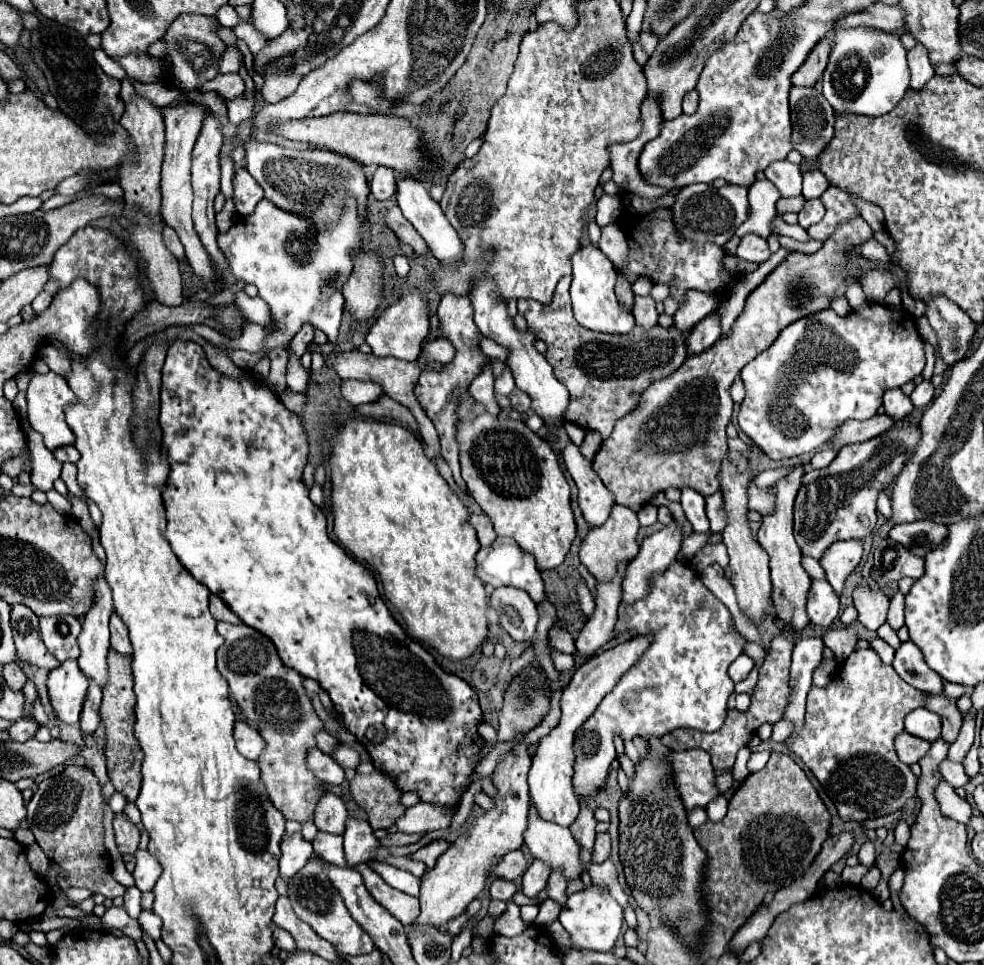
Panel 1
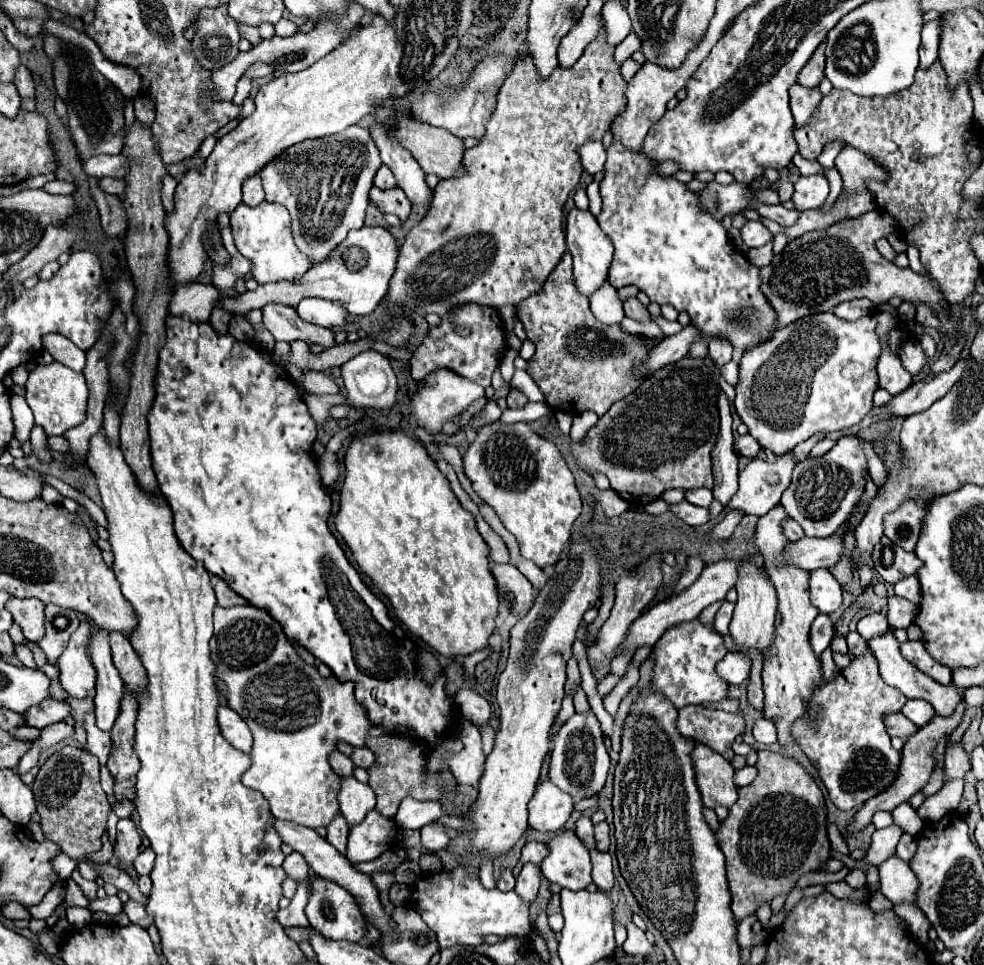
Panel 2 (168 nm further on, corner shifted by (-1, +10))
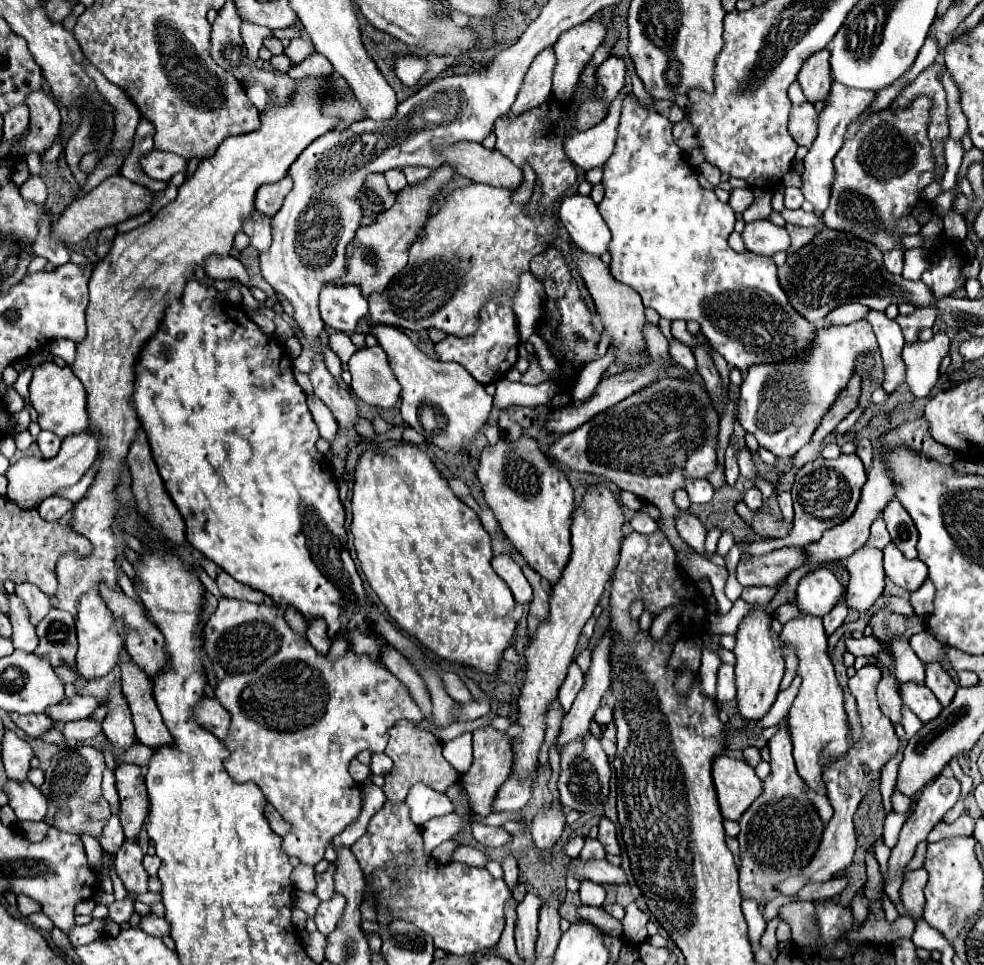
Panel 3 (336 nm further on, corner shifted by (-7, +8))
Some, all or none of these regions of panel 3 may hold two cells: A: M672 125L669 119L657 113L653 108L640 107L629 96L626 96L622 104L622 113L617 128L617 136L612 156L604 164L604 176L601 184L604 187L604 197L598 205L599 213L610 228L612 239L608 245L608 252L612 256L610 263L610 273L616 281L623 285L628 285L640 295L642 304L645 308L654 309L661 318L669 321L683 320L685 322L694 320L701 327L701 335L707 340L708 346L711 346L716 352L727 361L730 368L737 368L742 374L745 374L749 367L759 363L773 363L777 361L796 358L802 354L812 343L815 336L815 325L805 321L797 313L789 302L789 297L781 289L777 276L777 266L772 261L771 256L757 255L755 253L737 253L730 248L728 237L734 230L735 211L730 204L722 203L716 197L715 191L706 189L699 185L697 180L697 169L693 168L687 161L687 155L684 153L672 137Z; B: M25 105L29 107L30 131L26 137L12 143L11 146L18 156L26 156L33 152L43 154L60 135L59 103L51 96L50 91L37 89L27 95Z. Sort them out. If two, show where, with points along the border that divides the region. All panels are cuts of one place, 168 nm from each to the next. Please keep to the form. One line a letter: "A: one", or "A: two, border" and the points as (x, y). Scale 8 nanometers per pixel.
A: one
B: one

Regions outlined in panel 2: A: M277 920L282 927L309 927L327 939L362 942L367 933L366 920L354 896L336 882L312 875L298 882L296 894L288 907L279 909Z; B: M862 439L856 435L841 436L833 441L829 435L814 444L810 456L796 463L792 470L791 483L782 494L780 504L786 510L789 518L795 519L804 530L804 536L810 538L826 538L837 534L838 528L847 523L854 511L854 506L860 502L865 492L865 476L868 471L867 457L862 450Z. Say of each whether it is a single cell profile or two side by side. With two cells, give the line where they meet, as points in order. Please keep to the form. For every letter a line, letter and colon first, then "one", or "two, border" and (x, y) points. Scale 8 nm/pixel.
A: two, border (312, 877), (309, 898), (304, 907), (304, 913), (309, 926)
B: two, border (837, 441), (823, 454), (810, 456)

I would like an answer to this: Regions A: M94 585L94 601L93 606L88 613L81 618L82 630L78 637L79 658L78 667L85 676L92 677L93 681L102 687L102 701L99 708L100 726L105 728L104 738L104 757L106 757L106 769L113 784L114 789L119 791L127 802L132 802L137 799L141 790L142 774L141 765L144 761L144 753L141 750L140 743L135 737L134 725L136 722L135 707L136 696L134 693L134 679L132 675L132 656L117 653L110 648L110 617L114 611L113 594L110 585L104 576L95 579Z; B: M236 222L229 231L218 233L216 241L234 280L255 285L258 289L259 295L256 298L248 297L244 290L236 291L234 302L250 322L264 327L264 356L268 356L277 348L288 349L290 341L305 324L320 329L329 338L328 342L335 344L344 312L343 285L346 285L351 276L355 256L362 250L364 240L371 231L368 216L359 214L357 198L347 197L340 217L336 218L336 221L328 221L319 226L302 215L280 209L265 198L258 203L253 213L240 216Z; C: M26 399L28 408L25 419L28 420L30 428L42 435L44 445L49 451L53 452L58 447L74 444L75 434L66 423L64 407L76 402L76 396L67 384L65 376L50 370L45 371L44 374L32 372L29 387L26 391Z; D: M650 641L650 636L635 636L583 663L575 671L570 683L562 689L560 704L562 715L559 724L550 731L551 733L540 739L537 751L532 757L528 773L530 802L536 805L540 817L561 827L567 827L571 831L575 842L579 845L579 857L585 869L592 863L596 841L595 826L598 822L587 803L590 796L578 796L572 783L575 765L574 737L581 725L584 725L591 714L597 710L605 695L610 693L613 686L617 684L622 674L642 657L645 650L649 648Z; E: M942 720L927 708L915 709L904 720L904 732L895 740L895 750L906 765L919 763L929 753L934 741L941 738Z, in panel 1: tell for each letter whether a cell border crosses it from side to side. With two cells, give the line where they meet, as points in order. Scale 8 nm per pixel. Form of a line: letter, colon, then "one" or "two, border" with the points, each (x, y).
A: two, border (109, 647), (106, 655), (107, 680), (103, 688)
B: two, border (257, 297), (268, 307), (269, 324), (264, 328)
C: one
D: two, border (578, 796), (579, 811), (568, 825), (568, 828)
E: two, border (904, 732), (924, 738), (931, 744)

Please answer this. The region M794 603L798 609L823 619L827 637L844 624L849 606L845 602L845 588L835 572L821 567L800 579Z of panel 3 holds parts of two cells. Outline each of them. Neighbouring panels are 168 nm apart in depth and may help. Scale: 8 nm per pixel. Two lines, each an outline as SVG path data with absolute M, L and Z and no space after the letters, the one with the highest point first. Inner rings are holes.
M821 567L800 579L794 603L809 615L823 617L845 596L845 588L838 582L835 572Z
M840 598L840 602L830 610L830 613L823 615L823 626L827 637L830 637L839 627L844 624L849 606L845 602L845 598Z

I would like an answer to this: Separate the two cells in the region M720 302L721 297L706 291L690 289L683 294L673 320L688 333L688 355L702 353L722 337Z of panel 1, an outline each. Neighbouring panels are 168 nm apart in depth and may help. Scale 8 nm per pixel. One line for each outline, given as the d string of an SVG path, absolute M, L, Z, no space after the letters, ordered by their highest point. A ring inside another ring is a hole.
M690 289L683 294L678 311L673 316L674 325L684 333L691 332L704 317L718 310L720 302L721 297L716 294Z
M718 310L704 317L688 332L688 355L702 353L722 337L721 316Z

